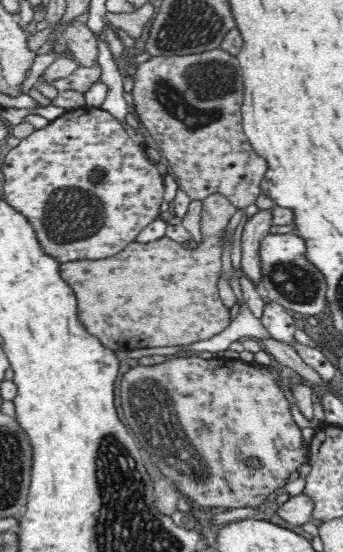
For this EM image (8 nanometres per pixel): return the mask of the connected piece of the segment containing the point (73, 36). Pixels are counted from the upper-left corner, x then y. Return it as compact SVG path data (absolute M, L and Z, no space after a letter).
M78 21L69 24L66 29L60 30L63 45L80 66L95 66L99 56L97 37L87 25Z

